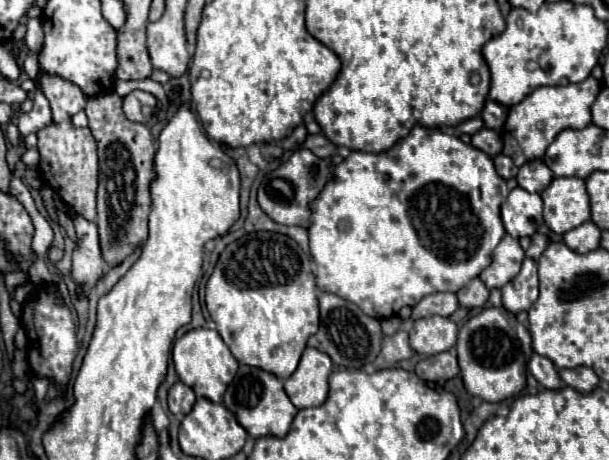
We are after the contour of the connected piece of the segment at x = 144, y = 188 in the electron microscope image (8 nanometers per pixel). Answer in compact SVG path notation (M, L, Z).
M117 92L101 94L87 100L85 112L89 118L89 128L99 146L99 190L97 190L97 226L99 226L99 242L101 256L105 260L105 270L113 270L119 266L129 254L135 252L147 238L147 216L151 210L151 182L153 182L153 154L155 144L149 128L145 124L129 122L123 114L123 98Z

